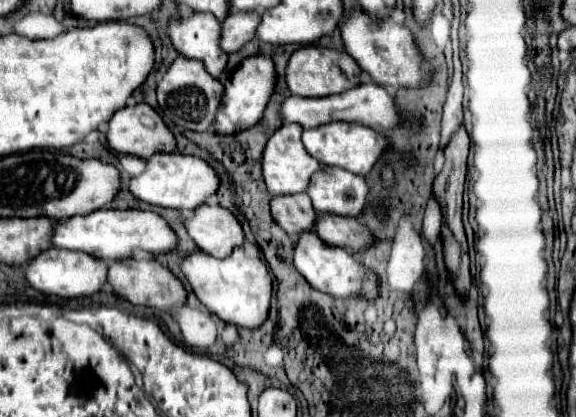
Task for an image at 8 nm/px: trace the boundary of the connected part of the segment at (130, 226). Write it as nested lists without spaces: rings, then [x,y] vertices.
[[[101,208],[87,216],[73,216],[67,220],[55,222],[51,242],[55,248],[65,250],[81,250],[89,256],[109,264],[119,258],[127,258],[133,248],[141,248],[147,252],[165,252],[177,246],[177,236],[167,226],[167,222],[155,212],[143,210],[113,210]]]

